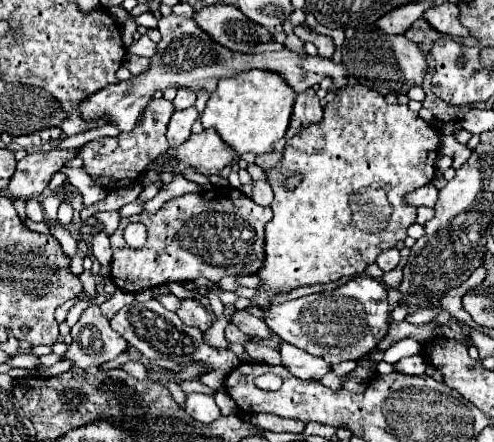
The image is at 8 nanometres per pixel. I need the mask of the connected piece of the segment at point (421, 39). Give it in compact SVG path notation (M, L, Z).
M423 17L417 19L417 21L415 21L407 31L405 31L405 35L407 35L413 43L417 43L419 49L425 51L425 53L429 53L431 43L433 43L435 39L441 37L441 34L437 33L431 25L427 25L427 21L423 21Z

